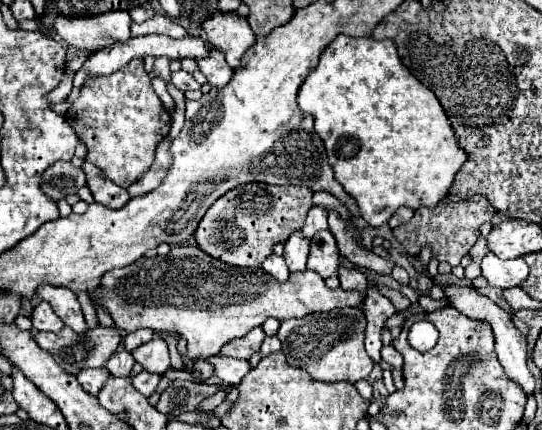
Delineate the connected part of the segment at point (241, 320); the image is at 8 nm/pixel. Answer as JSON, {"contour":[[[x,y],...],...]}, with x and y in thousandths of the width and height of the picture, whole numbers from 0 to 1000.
{"contour":[[[319,570],[315,584],[297,598],[260,598],[249,612],[197,630],[197,640],[186,644],[186,663],[168,691],[172,709],[186,709],[212,747],[212,760],[242,774],[258,763],[275,763],[284,772],[323,772],[338,788],[345,788],[345,830],[367,835],[367,830],[389,830],[408,816],[411,802],[419,802],[430,788],[448,784],[467,760],[482,760],[489,742],[507,737],[515,747],[541,742],[541,737],[563,737],[581,723],[611,723],[629,714],[662,714],[670,709],[670,686],[662,677],[633,677],[629,667],[607,672],[596,653],[596,644],[581,640],[581,630],[548,630],[537,635],[526,658],[515,658],[507,644],[493,640],[482,621],[426,621],[404,602],[393,602],[367,574],[352,570]]]}

